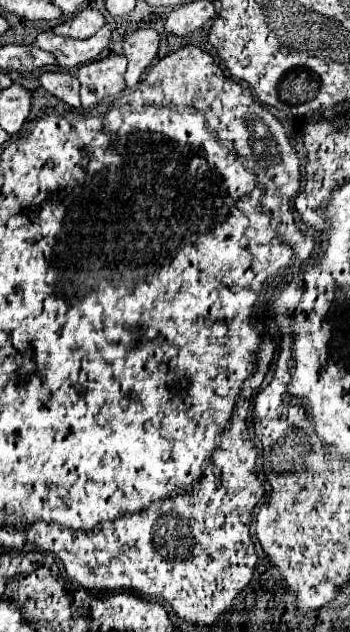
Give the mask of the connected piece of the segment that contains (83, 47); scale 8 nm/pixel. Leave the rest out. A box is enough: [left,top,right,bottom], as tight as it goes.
[35,25,111,67]

